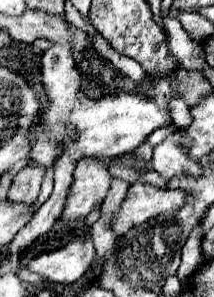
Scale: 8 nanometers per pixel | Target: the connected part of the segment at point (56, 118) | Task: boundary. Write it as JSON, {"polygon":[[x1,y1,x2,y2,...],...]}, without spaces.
{"polygon":[[53,44,43,54,41,80,49,104,39,124,27,136,31,146,29,164,33,166,37,162,43,168,51,168,63,156,63,152,69,152,69,156,75,162,81,158,97,158,107,162,115,156,131,154,139,144,147,140,151,132,171,124,169,112,159,110,155,102,151,102,145,96,121,92,115,96,101,96,95,100,89,98,81,88,81,76,75,68,69,46]]}

